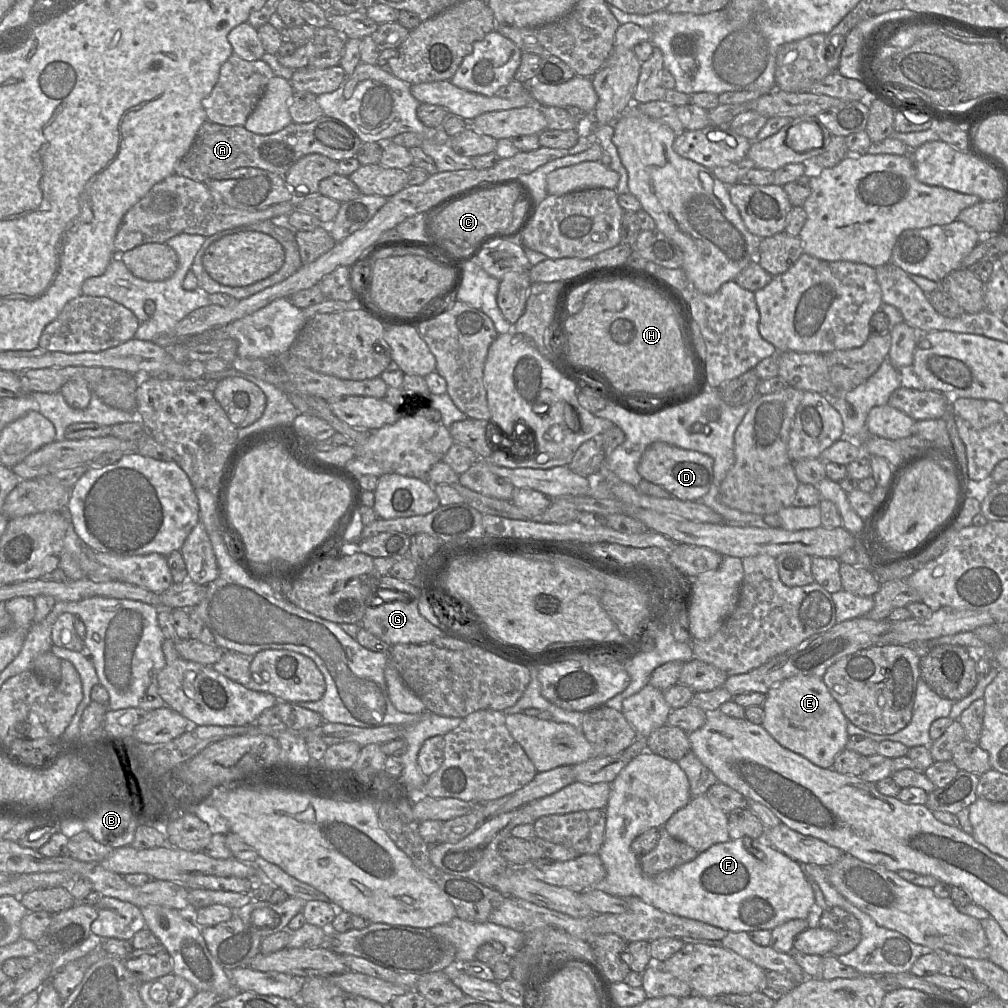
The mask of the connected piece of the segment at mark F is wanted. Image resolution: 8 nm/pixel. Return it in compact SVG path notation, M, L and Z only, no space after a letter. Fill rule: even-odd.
M647 751L633 759L626 759L625 767L611 784L610 796L605 807L605 837L598 856L603 862L606 876L596 888L621 898L638 897L663 912L695 919L733 932L772 930L789 920L806 919L815 909L815 895L804 873L803 864L770 846L765 840L730 839L712 845L699 853L694 860L673 870L654 876L643 872L639 857L631 849L631 843L642 832L663 827L670 817L690 800L689 780L676 761ZM750 848L760 850L763 859L755 857Z

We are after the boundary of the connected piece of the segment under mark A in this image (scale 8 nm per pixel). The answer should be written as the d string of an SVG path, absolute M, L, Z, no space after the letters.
M325 115L309 123L292 122L282 130L268 135L253 133L244 126L225 126L206 120L200 126L187 153L176 163L174 173L197 182L205 182L221 173L254 167L284 177L307 154L318 153L340 161L354 158L361 144L361 139L352 128Z

